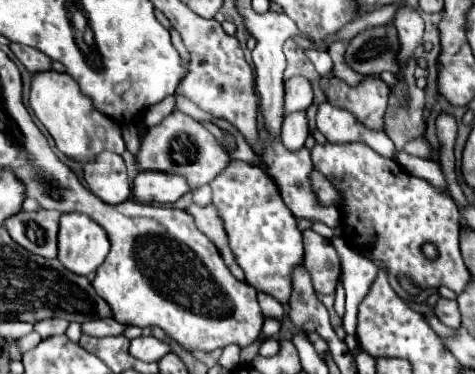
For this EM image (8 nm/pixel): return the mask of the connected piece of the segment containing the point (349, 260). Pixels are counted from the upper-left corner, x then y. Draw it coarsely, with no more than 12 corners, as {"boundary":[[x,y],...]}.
{"boundary":[[341,236],[333,246],[341,258],[347,292],[345,332],[355,334],[357,308],[377,278],[377,266]]}

